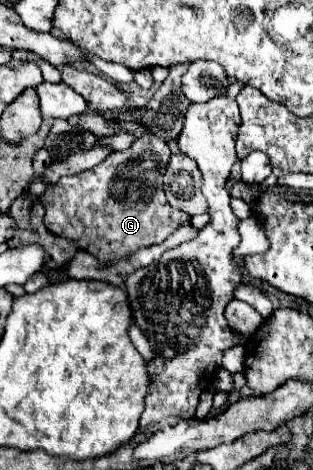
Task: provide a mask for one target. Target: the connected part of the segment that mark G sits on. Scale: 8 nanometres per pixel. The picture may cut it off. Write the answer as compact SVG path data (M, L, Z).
M153 135L139 137L129 149L113 151L95 169L73 177L61 177L39 197L45 207L45 227L71 239L79 249L93 253L99 261L111 263L137 249L161 243L177 227L189 223L189 215L171 209L161 185L151 193L151 149L169 149Z

